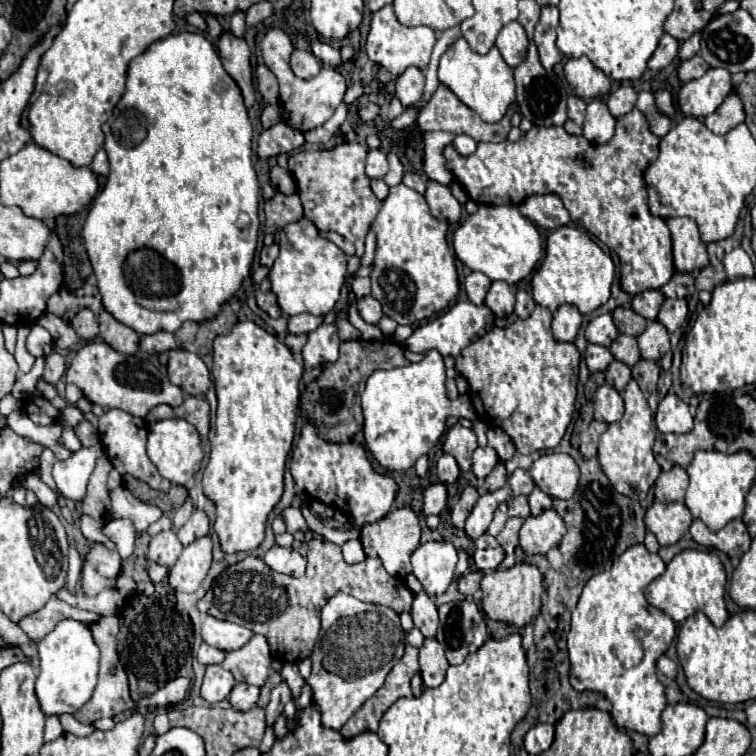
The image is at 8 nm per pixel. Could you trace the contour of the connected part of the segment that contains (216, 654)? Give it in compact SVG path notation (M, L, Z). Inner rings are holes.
M202 643L200 649L198 649L198 655L196 659L202 663L202 665L212 665L212 663L222 663L226 657L224 651L216 649L216 647L210 647L208 643Z

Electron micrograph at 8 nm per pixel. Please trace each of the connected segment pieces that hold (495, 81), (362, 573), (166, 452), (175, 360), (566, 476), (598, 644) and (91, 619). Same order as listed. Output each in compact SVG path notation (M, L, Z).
M458 37L440 57L440 67L438 67L438 79L444 87L452 89L456 97L464 105L468 105L474 113L478 113L484 121L494 123L498 121L510 103L514 103L514 77L512 77L512 67L508 67L496 47L492 47L486 55L480 55L470 49L468 41L464 37Z
M312 537L308 541L308 567L304 577L294 579L272 571L260 557L248 555L236 565L226 567L198 601L198 609L216 619L234 621L252 633L268 639L270 653L280 663L300 663L310 657L320 633L320 609L338 591L366 603L392 607L396 613L410 611L412 593L404 581L392 577L378 557L366 557L360 563L346 563L338 545Z
M164 419L164 421L150 425L146 449L148 449L150 461L158 467L160 475L176 485L184 485L190 477L194 477L204 457L198 429L184 419Z
M172 349L168 359L168 377L188 395L204 395L210 387L210 371L204 361L186 349Z
M544 453L532 467L530 477L550 497L570 499L578 487L578 465L568 453Z
M643 543L628 548L610 571L602 571L588 579L580 595L580 601L572 611L572 627L567 635L568 656L572 665L570 667L572 687L578 693L582 691L602 693L606 699L610 699L612 719L620 729L638 731L648 737L660 733L660 713L666 707L664 686L656 674L656 661L670 647L676 633L674 621L660 609L648 605L644 597L644 589L648 587L648 583L660 577L664 569L666 569L664 561L656 553L650 553Z
M52 597L40 611L30 613L28 617L20 619L18 625L20 629L32 639L32 641L40 641L46 633L50 633L58 621L62 619L78 619L84 623L96 623L100 619L98 613L92 611L82 611L82 609L74 609L68 603Z

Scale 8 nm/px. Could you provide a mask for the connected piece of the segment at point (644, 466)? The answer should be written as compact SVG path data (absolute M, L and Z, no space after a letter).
M634 379L626 385L624 403L626 403L624 417L616 423L610 423L608 431L600 437L598 461L602 465L602 471L606 473L606 477L610 479L610 483L614 485L618 493L634 501L642 501L646 499L650 487L656 483L658 475L662 473L652 453L654 439L656 439L656 427L654 427L654 419L652 419L652 411L648 407L646 395L640 391Z

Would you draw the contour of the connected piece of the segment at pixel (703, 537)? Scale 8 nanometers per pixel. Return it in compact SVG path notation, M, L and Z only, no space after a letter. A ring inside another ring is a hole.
M700 519L692 521L690 525L690 535L692 539L702 545L702 547L708 547L708 549L716 549L716 551L722 551L726 553L728 557L736 555L736 557L742 557L748 549L750 549L750 535L748 535L748 529L746 525L742 523L742 519L734 519L730 521L722 531L718 533L712 533Z

